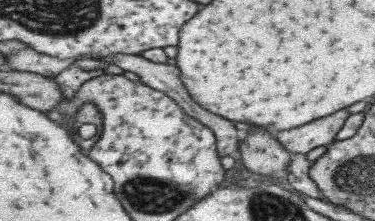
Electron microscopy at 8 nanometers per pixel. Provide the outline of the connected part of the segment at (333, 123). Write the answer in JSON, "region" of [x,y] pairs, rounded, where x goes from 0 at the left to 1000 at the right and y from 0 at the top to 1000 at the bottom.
{"region":[[[917,489],[885,520],[813,561],[813,570],[747,593],[736,602],[736,615],[773,692],[824,697],[837,670],[872,665],[888,647],[933,525],[931,498]]]}

